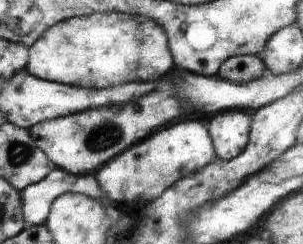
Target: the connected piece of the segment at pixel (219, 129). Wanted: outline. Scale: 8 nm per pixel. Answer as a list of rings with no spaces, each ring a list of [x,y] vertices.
[[[231,110],[219,112],[208,124],[214,149],[218,150],[221,160],[233,160],[245,151],[251,127],[245,113]]]

